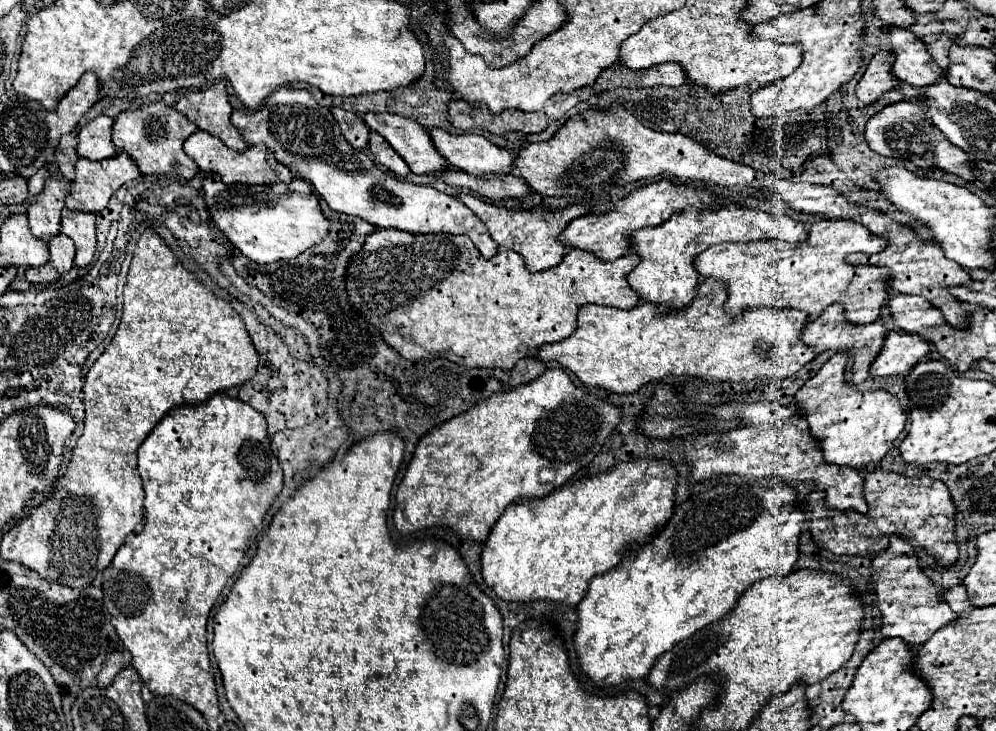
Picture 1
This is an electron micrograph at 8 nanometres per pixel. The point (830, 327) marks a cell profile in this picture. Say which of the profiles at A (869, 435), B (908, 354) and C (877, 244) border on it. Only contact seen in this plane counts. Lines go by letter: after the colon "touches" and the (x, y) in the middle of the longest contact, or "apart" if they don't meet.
A: touches (849, 364)
B: touches (878, 351)
C: touches (845, 315)

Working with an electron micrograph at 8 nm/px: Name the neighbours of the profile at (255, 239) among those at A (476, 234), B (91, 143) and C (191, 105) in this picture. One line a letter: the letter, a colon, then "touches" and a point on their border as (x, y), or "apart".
A: touches (306, 180)
B: apart
C: apart

